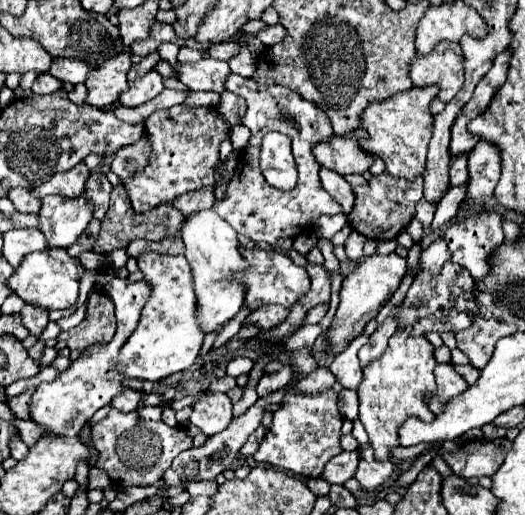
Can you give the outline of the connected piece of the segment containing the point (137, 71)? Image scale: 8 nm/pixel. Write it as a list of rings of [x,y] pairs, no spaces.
[[[154,51],[154,53],[148,53],[140,63],[136,63],[136,65],[132,65],[130,67],[130,71],[128,71],[128,79],[138,79],[138,77],[142,77],[142,75],[146,75],[156,63],[160,61],[160,55],[158,55],[158,51]]]

